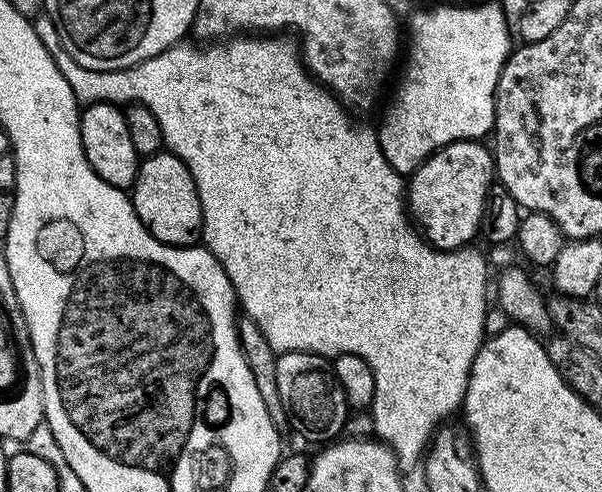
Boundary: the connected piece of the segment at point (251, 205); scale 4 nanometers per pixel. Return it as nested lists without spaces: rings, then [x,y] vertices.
[[[49,16],[33,19],[34,31],[40,36],[54,63],[64,72],[64,80],[72,84],[72,92],[79,103],[113,102],[144,104],[156,115],[160,132],[164,132],[163,147],[174,154],[192,172],[196,192],[200,196],[202,209],[201,245],[216,256],[220,268],[228,276],[234,289],[234,296],[241,313],[250,318],[268,336],[268,344],[276,352],[299,350],[309,354],[337,356],[358,354],[372,368],[376,376],[376,396],[372,407],[374,414],[373,437],[382,442],[394,454],[398,469],[403,475],[419,473],[424,462],[428,443],[450,413],[457,411],[466,398],[470,383],[470,373],[474,370],[476,352],[487,337],[486,330],[486,258],[475,248],[461,250],[437,250],[422,237],[414,225],[406,204],[407,183],[403,175],[390,167],[378,143],[377,133],[366,126],[357,126],[349,118],[347,107],[343,106],[317,78],[306,69],[297,45],[289,42],[286,36],[230,36],[225,40],[214,40],[209,44],[169,46],[164,52],[152,56],[135,66],[123,70],[93,70],[84,68],[68,56],[56,32],[56,24]]]

